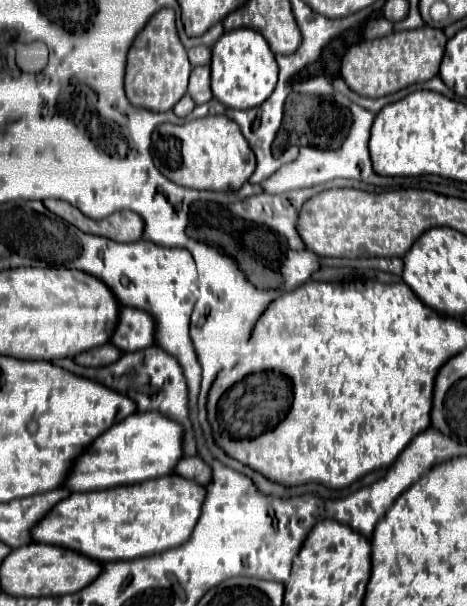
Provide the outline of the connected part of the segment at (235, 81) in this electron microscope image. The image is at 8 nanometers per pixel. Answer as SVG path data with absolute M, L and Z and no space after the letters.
M238 28L224 32L212 46L210 74L212 94L216 100L220 100L226 108L248 110L260 106L272 94L278 80L278 64L260 32L252 28Z

